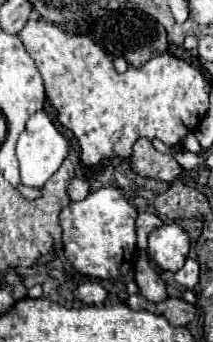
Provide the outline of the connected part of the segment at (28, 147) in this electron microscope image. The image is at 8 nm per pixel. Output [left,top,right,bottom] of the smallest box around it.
[16,109,68,189]

